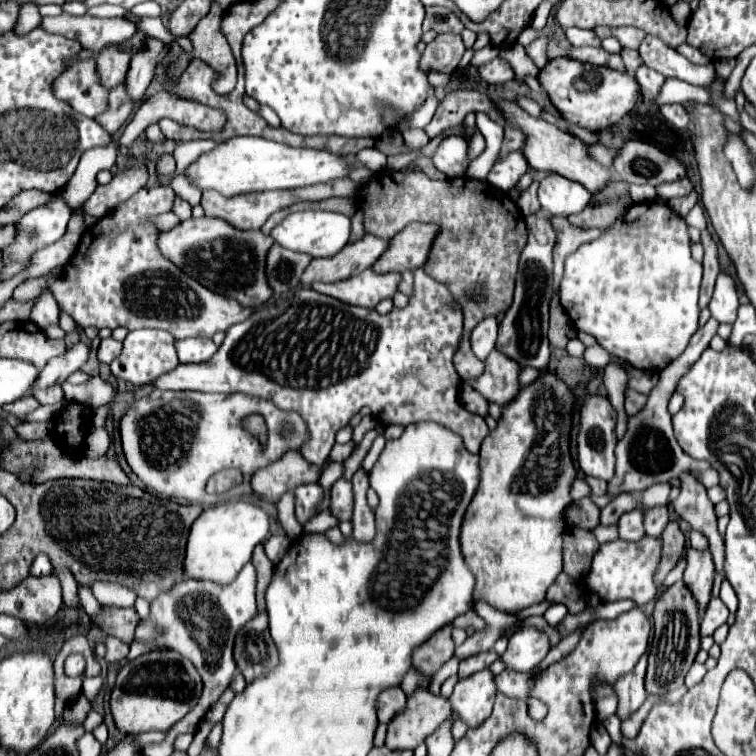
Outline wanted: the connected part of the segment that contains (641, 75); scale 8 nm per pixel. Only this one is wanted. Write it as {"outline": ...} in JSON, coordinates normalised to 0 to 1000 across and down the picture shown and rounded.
{"outline":[[[848,87],[843,93],[843,108],[848,111],[848,119],[858,122],[861,127],[869,127],[874,114],[877,114],[877,108],[880,108],[880,103],[872,95],[866,95],[866,93],[856,90],[856,87]]]}

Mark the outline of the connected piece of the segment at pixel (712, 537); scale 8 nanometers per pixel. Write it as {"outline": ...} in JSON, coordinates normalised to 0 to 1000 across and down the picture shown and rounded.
{"outline":[[[906,624],[898,630],[898,653],[888,664],[893,677],[914,693],[914,698],[930,704],[938,714],[938,728],[943,733],[943,743],[954,765],[959,767],[956,746],[959,746],[959,714],[948,704],[948,683],[943,677],[943,667],[935,659],[933,643],[914,627]]]}

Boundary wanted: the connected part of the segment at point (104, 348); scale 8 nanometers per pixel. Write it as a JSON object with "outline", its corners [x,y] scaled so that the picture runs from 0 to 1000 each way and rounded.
{"outline":[[[144,444],[144,447],[134,450],[134,458],[131,458],[128,471],[131,471],[131,476],[134,476],[134,479],[147,481],[147,479],[160,468],[160,460],[163,460],[163,455],[160,455],[160,452],[155,452],[155,450],[149,450],[149,447]]]}

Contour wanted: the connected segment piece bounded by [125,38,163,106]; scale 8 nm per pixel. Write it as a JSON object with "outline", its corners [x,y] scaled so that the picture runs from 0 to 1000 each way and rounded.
{"outline":[[[197,50],[194,58],[192,58],[192,66],[189,69],[181,69],[173,77],[173,87],[171,87],[171,95],[168,95],[165,116],[168,116],[168,124],[171,124],[171,130],[176,132],[179,140],[187,138],[187,132],[192,127],[192,119],[200,111],[205,79],[208,79],[213,63],[216,63],[216,56],[213,53]]]}

